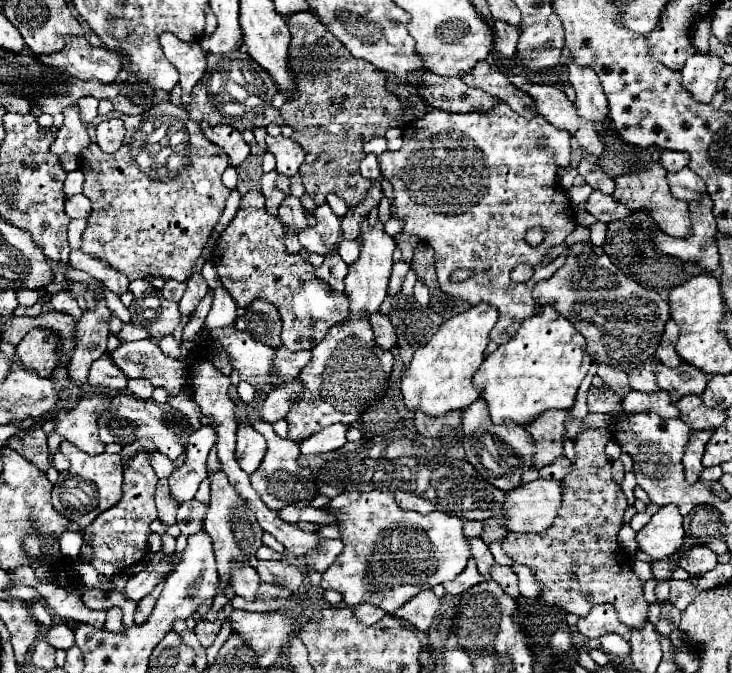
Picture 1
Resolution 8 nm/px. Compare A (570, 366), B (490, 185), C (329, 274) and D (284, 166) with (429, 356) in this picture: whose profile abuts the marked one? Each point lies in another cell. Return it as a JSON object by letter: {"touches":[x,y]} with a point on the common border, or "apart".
{"A":{"touches":[475,374]},"B":{"touches":[497,318]},"C":"apart","D":"apart"}

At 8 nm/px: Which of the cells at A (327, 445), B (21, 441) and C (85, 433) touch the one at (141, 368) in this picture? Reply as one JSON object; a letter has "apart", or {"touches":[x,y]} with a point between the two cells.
{"A":"apart","B":"apart","C":"apart"}

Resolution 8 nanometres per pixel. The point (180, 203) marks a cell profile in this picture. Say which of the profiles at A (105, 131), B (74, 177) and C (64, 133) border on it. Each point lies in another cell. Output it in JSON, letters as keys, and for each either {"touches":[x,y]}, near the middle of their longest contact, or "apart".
{"A":{"touches":[121,142]},"B":{"touches":[83,180]},"C":{"touches":[86,147]}}

